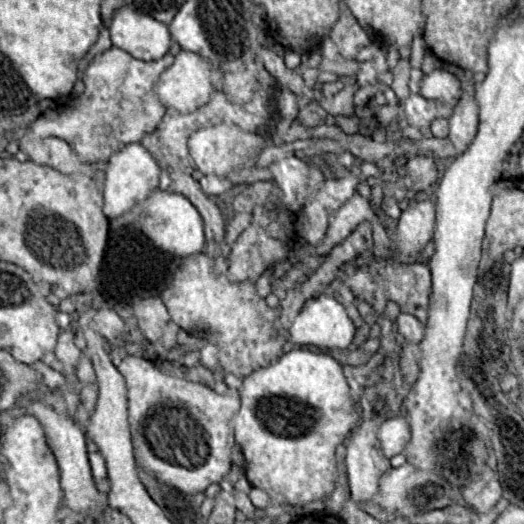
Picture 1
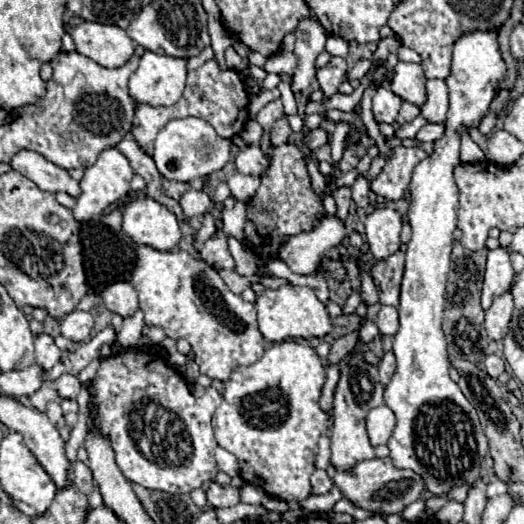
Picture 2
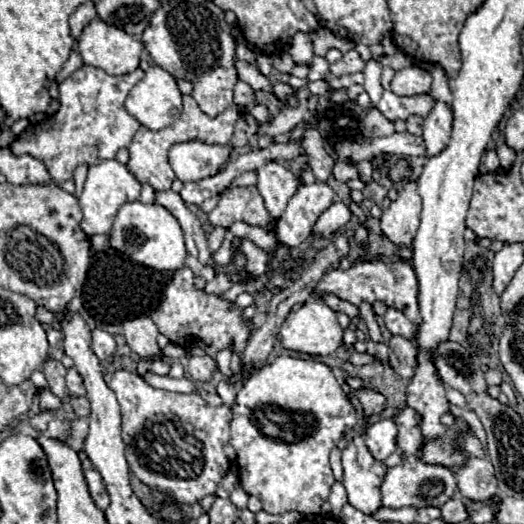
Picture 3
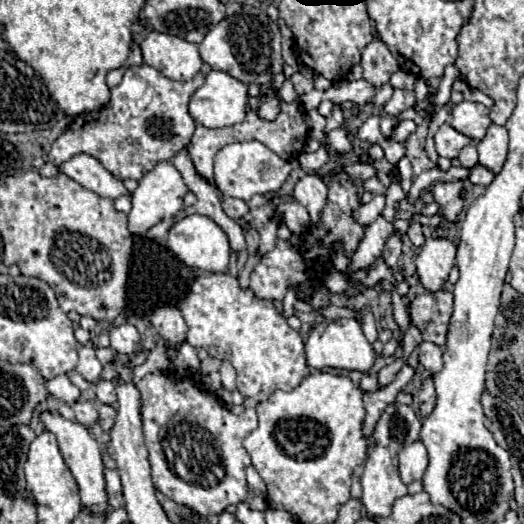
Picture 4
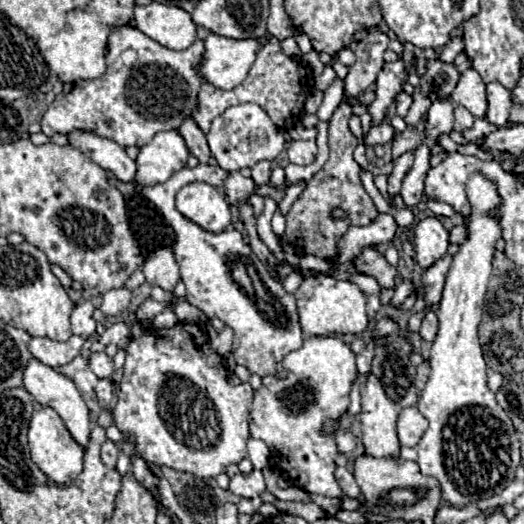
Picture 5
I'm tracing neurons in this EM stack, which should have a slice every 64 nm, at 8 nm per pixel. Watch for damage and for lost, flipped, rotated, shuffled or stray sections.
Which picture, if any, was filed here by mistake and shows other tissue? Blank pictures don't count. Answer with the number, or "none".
none

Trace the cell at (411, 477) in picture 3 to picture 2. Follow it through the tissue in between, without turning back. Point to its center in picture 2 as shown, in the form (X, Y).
(374, 485)

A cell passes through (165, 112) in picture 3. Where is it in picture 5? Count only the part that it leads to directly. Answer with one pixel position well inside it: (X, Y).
(226, 64)

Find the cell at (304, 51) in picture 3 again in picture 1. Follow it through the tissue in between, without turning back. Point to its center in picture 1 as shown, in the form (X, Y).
(334, 62)

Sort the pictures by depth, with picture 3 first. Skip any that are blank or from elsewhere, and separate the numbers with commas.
3, 1, 4, 2, 5

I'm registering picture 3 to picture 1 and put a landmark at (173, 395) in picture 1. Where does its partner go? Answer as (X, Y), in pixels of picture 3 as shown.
(165, 408)

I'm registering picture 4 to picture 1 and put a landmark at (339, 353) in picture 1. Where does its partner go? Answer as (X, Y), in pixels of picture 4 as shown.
(359, 378)

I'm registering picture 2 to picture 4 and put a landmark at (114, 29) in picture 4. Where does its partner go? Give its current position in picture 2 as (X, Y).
(44, 20)

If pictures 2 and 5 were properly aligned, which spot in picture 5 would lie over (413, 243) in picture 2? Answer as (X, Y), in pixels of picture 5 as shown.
(459, 249)

